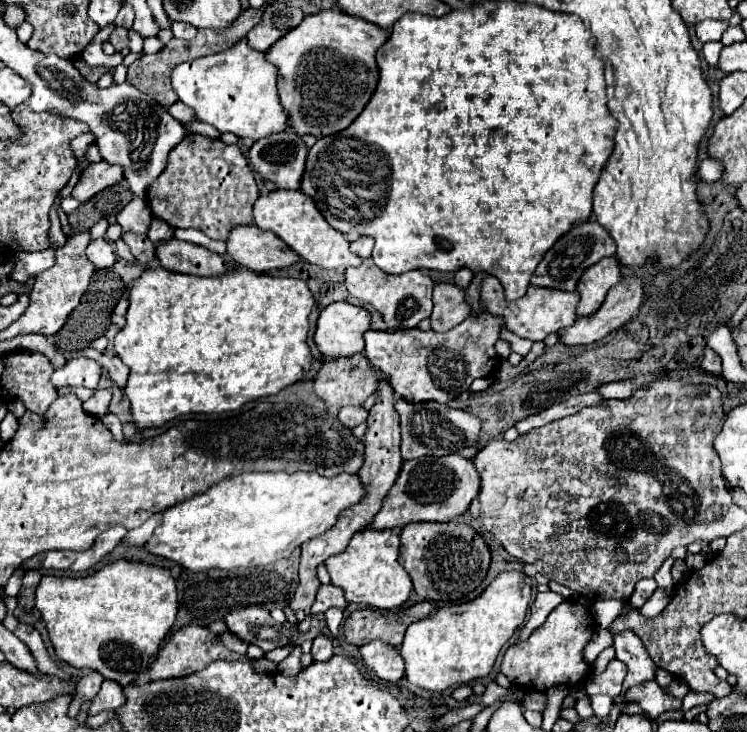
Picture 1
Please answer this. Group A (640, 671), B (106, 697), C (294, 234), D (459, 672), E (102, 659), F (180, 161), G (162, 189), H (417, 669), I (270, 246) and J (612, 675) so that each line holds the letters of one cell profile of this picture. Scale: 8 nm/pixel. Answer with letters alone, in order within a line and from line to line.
A
B
C
D H
E
F G
I
J

